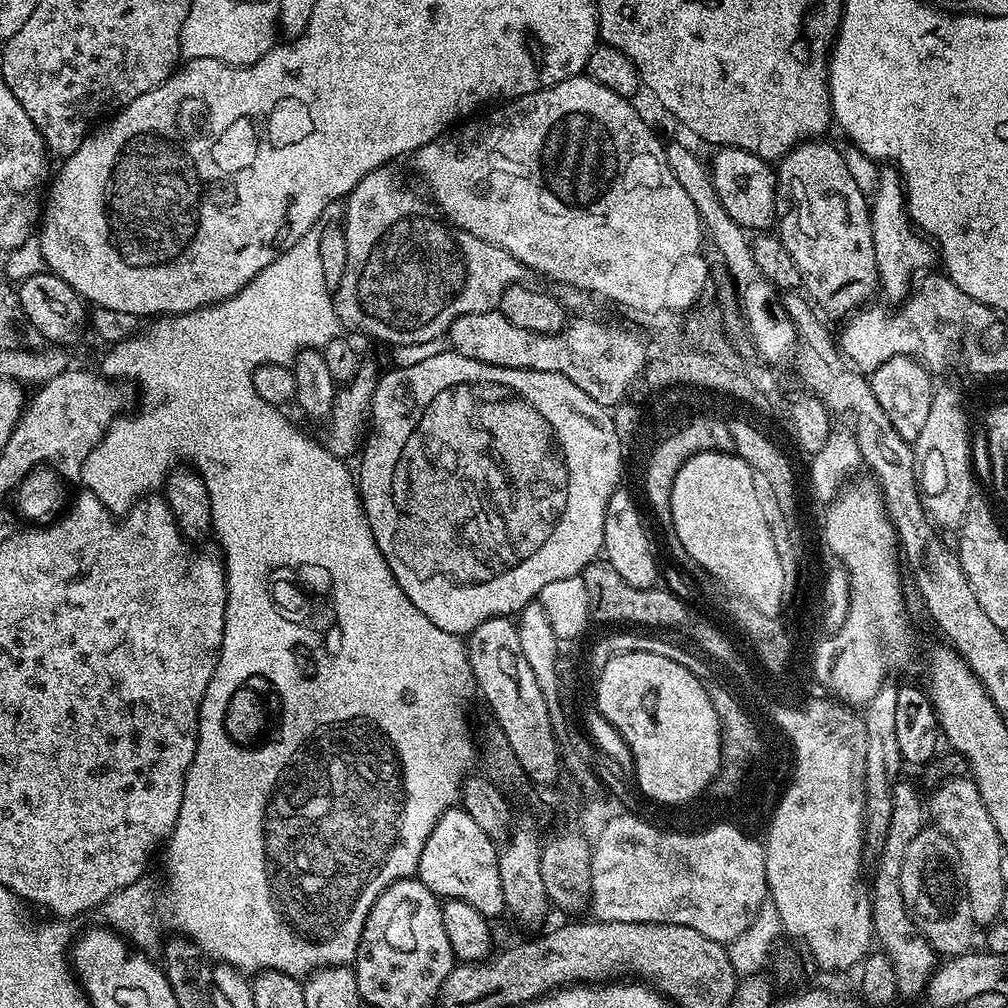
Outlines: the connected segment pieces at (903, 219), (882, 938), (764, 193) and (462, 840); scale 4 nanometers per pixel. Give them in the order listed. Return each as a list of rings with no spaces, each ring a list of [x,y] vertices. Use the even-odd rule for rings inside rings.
[[[881,175],[875,192],[870,196],[872,213],[872,237],[874,238],[874,258],[878,288],[888,300],[903,302],[908,299],[914,288],[912,276],[927,273],[934,264],[934,244],[929,237],[921,234],[908,218],[904,199],[904,186],[899,175]]]
[[[905,778],[897,779],[892,786],[892,809],[890,810],[890,826],[886,830],[884,843],[879,845],[880,861],[876,864],[876,873],[870,884],[872,902],[872,931],[879,947],[894,962],[896,975],[896,991],[901,997],[917,996],[928,987],[928,980],[936,971],[938,954],[930,946],[930,942],[912,921],[906,902],[902,898],[902,860],[906,858],[906,848],[910,846],[917,834],[926,827],[926,804],[920,801],[920,792]]]
[[[721,147],[720,152],[710,162],[710,175],[712,185],[718,194],[718,202],[722,202],[722,206],[726,206],[726,214],[730,214],[730,218],[734,218],[734,222],[738,222],[738,226],[745,230],[753,230],[752,228],[764,228],[760,230],[768,230],[773,227],[774,221],[778,216],[778,200],[774,195],[776,188],[776,173],[773,165],[769,161],[763,160],[760,156],[750,154],[741,148]]]
[[[453,806],[441,814],[434,830],[430,830],[430,838],[426,838],[426,846],[422,846],[422,858],[416,871],[418,879],[437,898],[470,902],[474,910],[486,917],[495,918],[504,916],[506,912],[499,861],[497,841],[492,840],[463,807]]]

